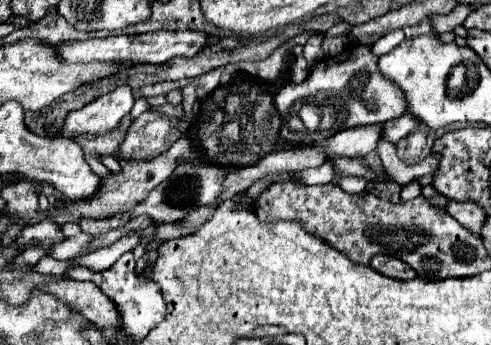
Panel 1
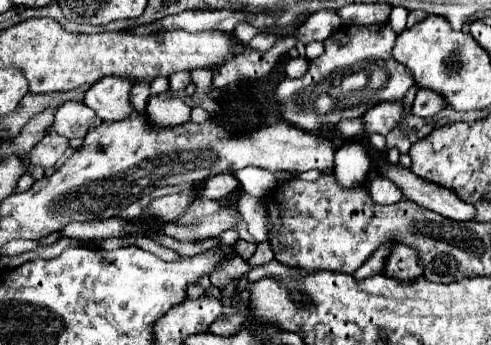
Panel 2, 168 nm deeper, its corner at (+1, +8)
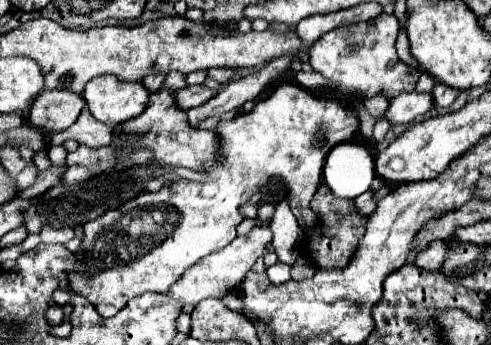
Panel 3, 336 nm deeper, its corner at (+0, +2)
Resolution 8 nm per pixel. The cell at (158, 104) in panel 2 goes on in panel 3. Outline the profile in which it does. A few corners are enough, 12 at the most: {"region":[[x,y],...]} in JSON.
{"region":[[205,84],[177,92],[177,106],[189,110],[207,102],[217,90]]}

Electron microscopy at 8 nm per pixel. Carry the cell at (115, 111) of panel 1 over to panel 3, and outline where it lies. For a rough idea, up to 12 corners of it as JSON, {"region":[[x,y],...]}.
{"region":[[113,74],[87,82],[99,122],[117,126],[145,110],[149,90]]}

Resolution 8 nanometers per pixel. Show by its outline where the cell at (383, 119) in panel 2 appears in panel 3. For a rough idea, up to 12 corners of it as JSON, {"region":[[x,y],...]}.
{"region":[[407,92],[393,98],[385,118],[407,124],[427,114],[431,92]]}

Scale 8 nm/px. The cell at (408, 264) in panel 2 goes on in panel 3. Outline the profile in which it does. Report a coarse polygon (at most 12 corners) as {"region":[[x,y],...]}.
{"region":[[431,242],[415,262],[423,270],[439,270],[447,256],[445,242]]}

